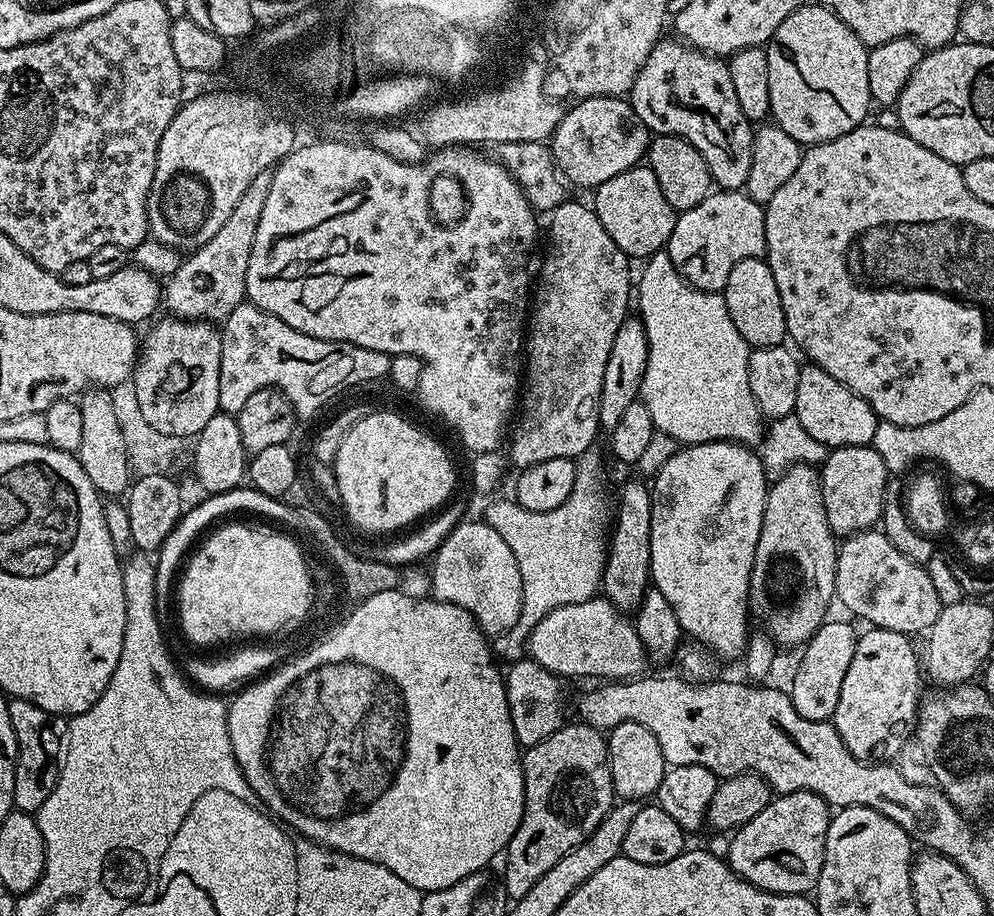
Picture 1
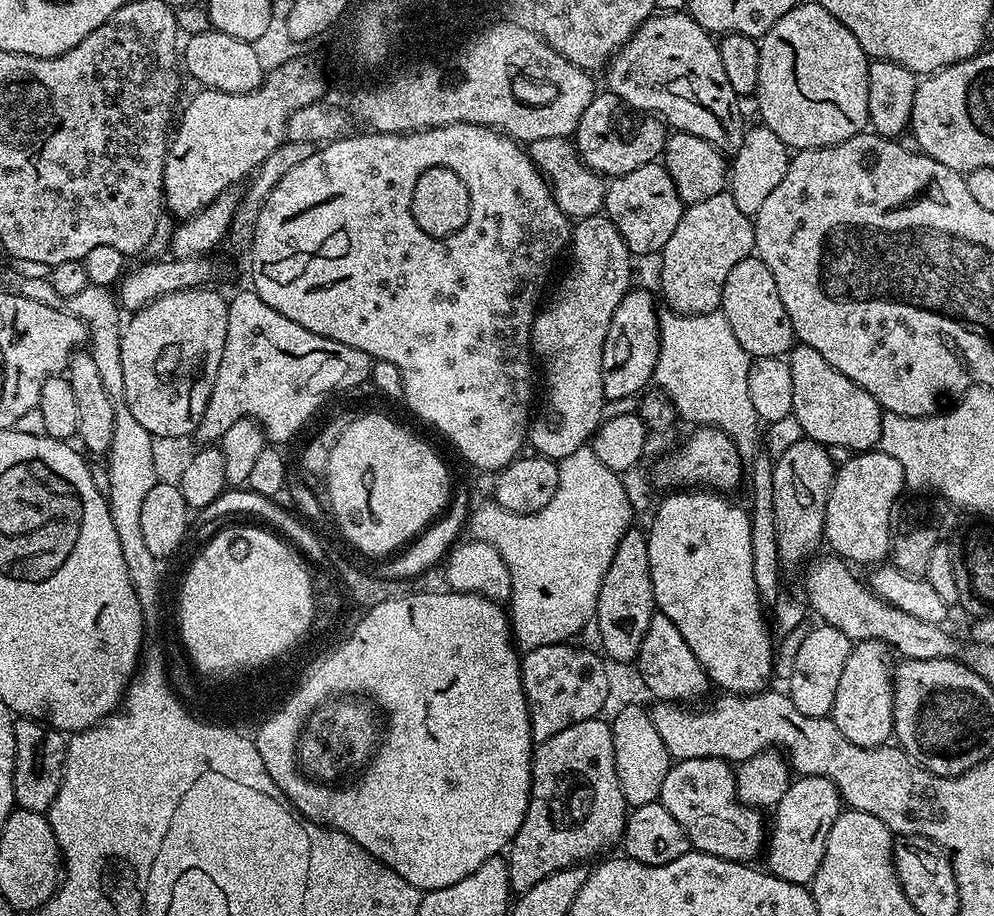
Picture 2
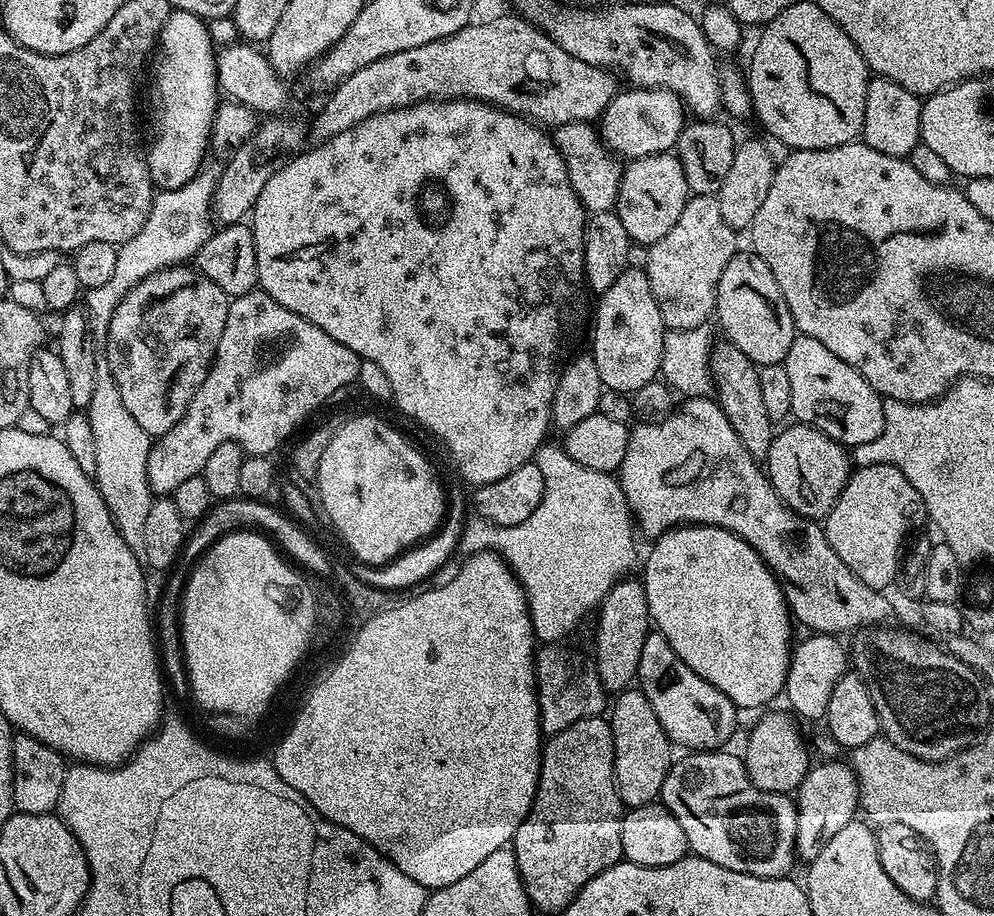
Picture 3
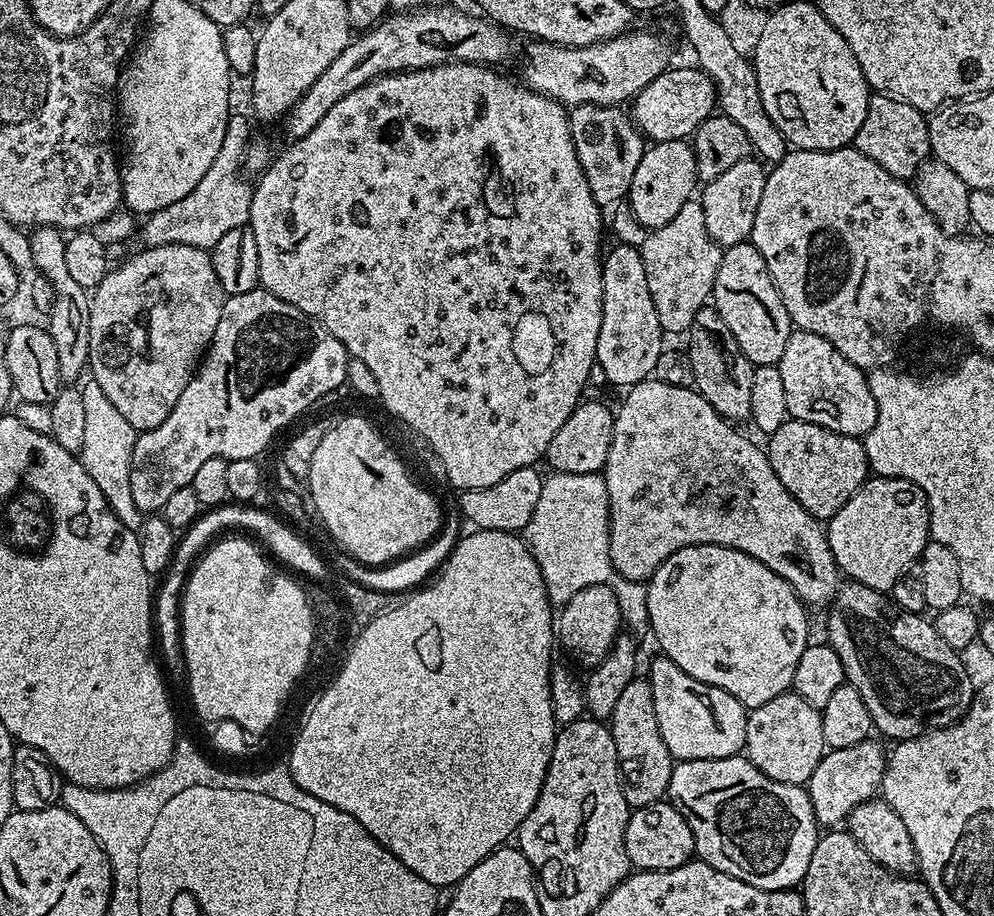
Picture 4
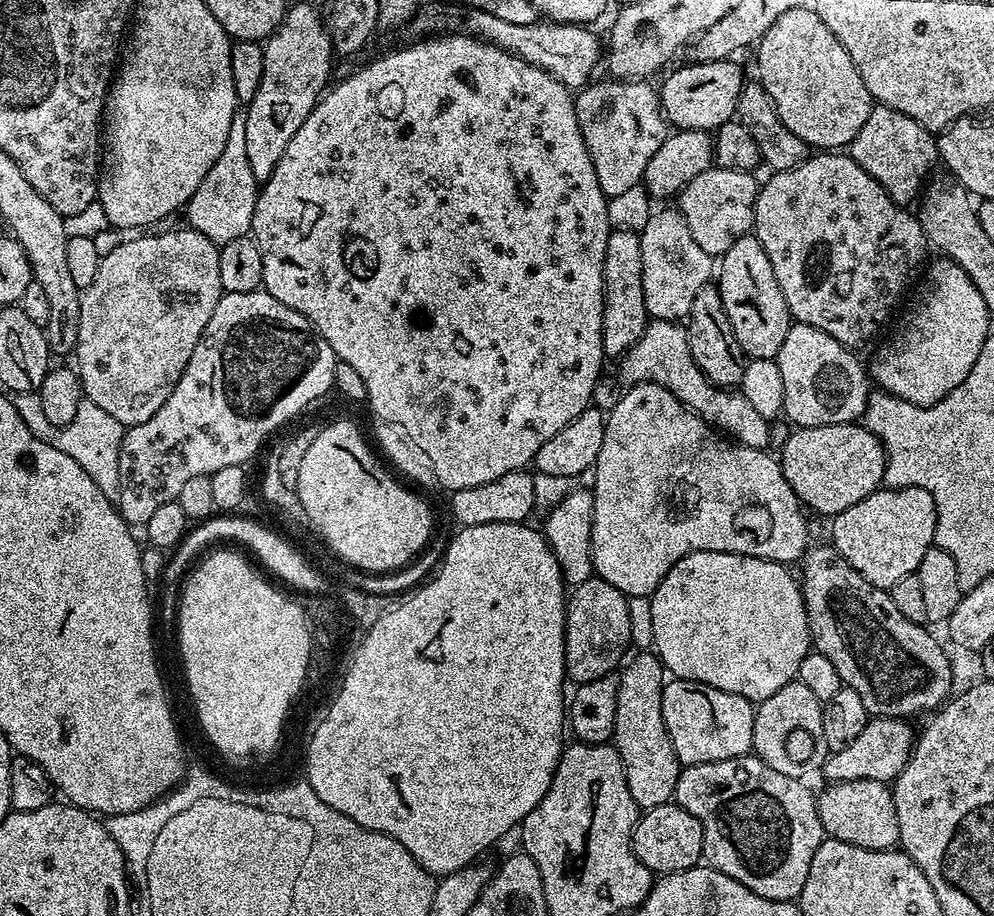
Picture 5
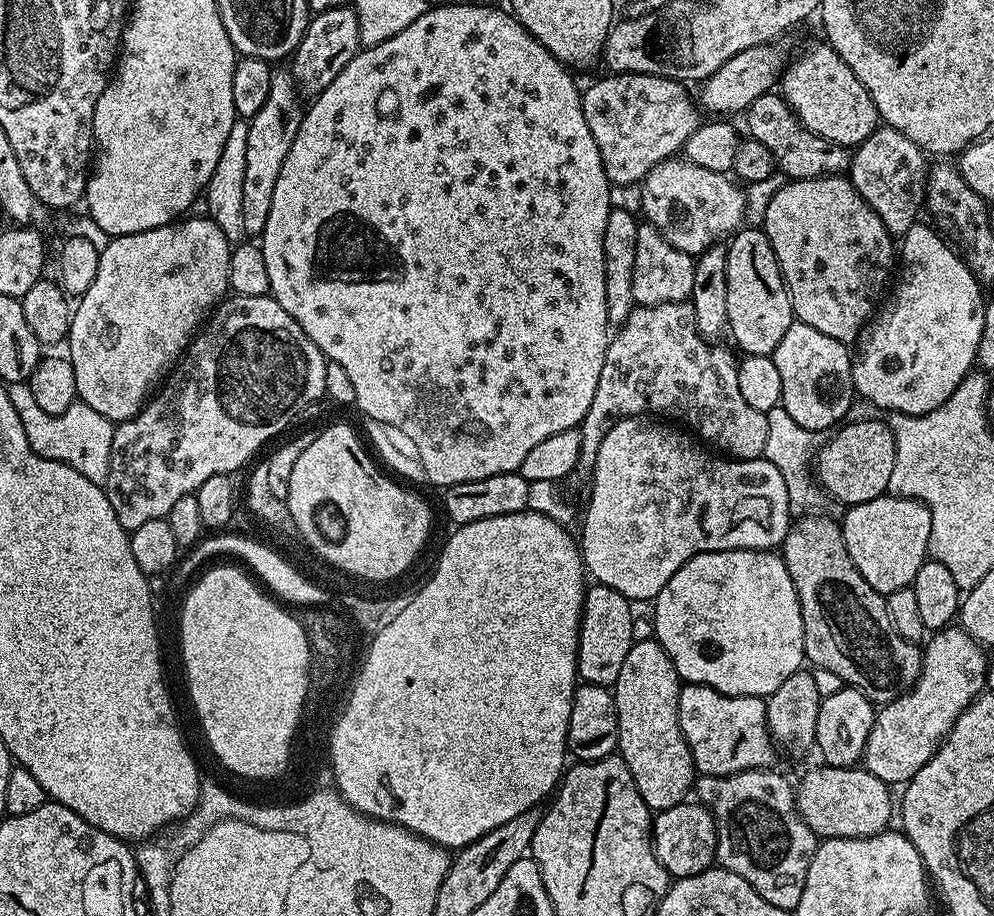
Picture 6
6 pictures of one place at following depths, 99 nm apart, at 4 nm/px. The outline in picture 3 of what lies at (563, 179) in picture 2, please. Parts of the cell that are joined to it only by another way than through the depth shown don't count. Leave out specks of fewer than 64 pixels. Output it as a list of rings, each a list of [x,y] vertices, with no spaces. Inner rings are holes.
[[[566,122],[555,125],[551,137],[558,154],[562,154],[562,162],[566,162],[570,186],[574,186],[574,194],[578,194],[585,213],[613,211],[616,207],[622,164],[601,140],[599,131],[588,122]]]

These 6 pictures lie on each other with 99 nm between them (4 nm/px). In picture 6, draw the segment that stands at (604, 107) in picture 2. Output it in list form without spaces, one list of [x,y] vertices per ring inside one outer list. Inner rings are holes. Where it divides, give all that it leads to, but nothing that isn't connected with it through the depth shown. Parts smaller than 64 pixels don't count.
[[[775,43],[750,46],[750,50],[742,50],[742,54],[734,54],[730,62],[722,62],[714,74],[699,85],[698,104],[705,113],[715,114],[720,118],[731,117],[731,112],[747,113],[748,108],[763,92],[771,92],[777,87],[782,73],[786,67],[786,59],[776,49]]]

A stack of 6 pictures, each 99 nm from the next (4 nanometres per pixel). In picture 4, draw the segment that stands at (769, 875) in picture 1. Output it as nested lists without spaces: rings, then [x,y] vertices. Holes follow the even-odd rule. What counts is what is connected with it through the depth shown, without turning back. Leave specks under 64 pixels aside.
[[[869,738],[854,746],[825,751],[824,757],[818,762],[818,766],[814,766],[814,774],[810,774],[806,785],[817,825],[843,825],[849,814],[859,804],[873,799],[877,795],[884,777],[886,763],[886,748],[883,748],[879,742],[881,743],[879,739]]]

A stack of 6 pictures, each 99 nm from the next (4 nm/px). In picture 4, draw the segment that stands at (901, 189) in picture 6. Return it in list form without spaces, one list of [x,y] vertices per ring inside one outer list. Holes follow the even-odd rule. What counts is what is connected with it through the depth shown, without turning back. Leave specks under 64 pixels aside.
[[[872,94],[868,97],[866,118],[862,130],[858,130],[854,146],[866,158],[874,158],[882,170],[894,174],[894,178],[911,181],[921,162],[928,159],[932,147],[928,137],[928,116],[901,100]]]

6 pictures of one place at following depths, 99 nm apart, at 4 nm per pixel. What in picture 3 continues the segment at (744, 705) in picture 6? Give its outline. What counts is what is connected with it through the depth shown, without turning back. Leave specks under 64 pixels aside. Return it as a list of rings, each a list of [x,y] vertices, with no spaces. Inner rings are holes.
[[[649,631],[646,642],[642,642],[636,680],[650,706],[654,706],[654,714],[658,714],[658,722],[662,722],[662,730],[673,745],[680,747],[681,744],[684,750],[720,750],[727,745],[724,743],[736,728],[736,705],[722,690],[698,678],[698,674],[674,654],[674,646],[670,646],[660,632]]]

